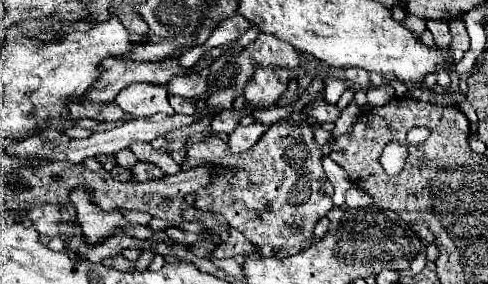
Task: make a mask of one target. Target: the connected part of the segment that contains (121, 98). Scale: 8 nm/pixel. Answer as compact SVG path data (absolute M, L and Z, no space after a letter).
M130 85L128 89L120 91L120 95L114 99L124 113L168 113L174 115L174 109L168 103L166 87L160 85Z

